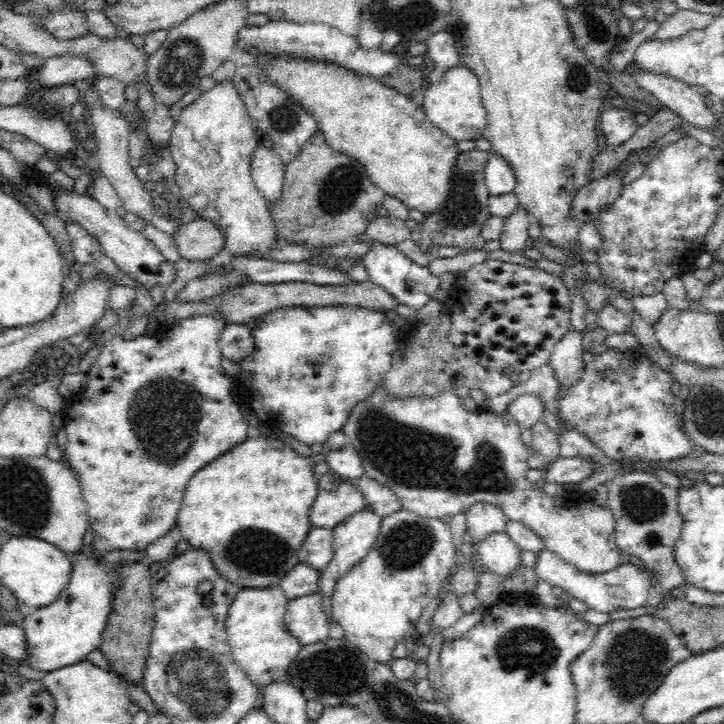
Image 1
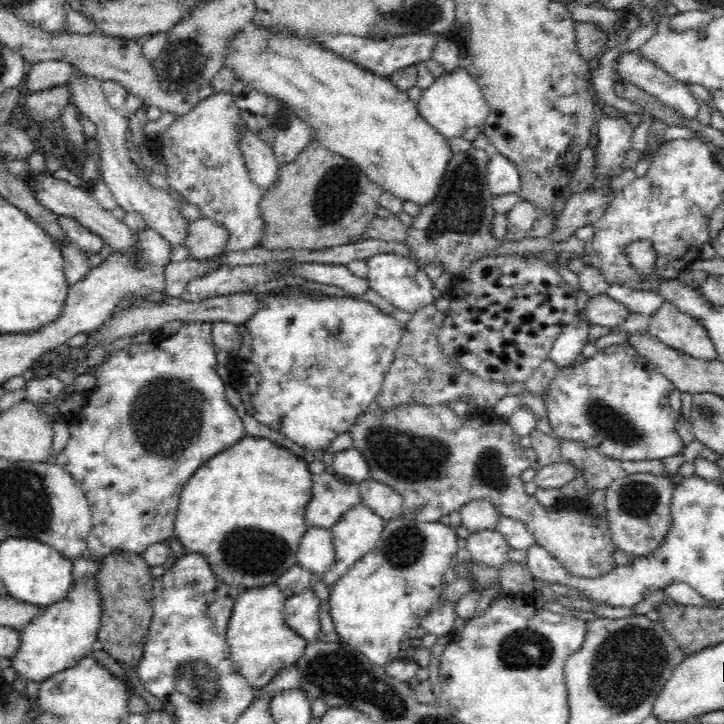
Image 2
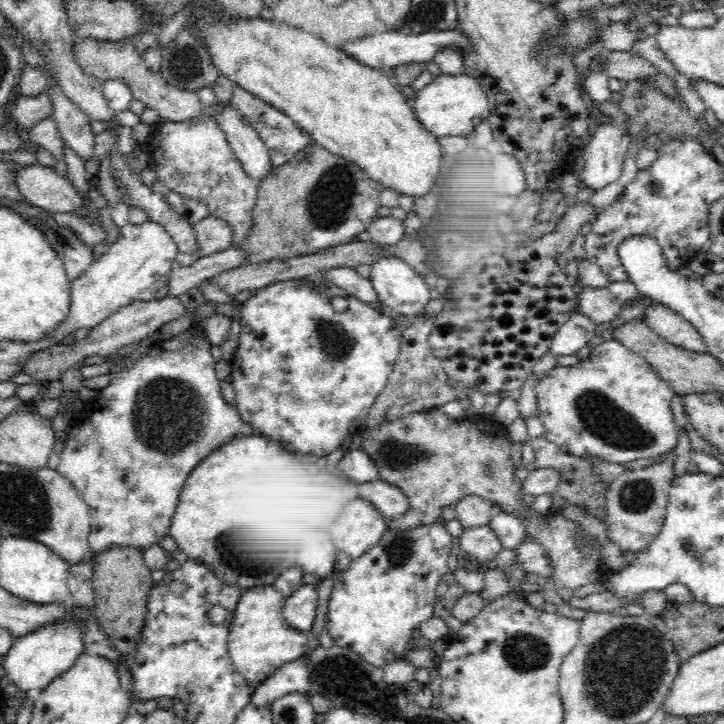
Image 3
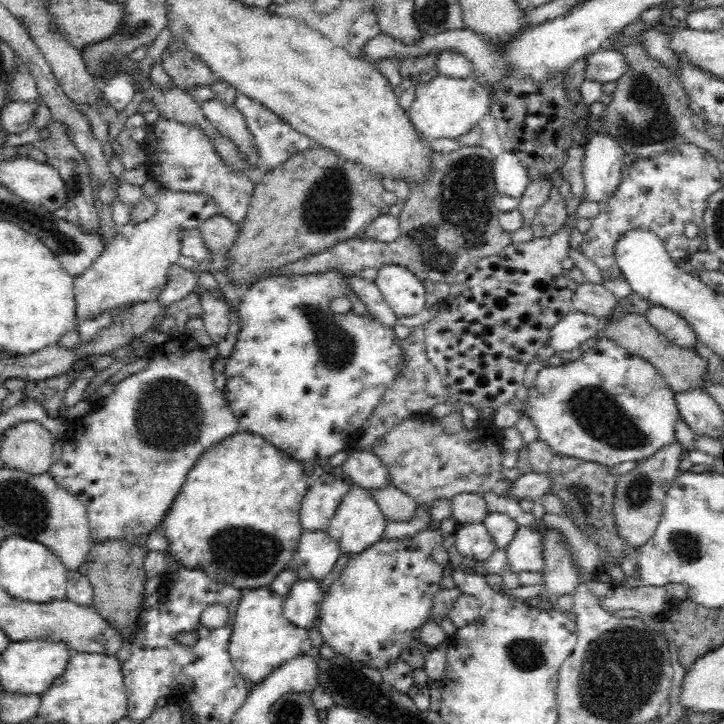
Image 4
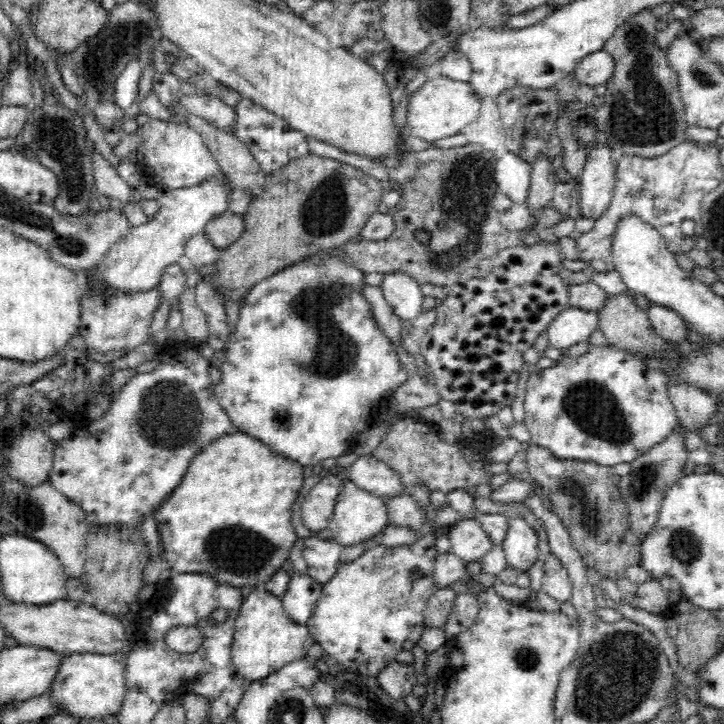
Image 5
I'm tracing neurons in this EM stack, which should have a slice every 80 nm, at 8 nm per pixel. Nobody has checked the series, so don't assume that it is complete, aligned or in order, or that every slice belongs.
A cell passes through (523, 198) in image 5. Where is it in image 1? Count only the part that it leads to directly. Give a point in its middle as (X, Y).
(500, 178)

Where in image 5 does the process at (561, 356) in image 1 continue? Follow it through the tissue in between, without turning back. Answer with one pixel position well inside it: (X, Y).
(572, 326)

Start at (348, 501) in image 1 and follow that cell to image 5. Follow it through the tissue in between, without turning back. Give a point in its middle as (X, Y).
(320, 504)

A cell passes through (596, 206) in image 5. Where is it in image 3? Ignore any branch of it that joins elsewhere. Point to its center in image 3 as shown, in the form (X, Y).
(603, 158)

